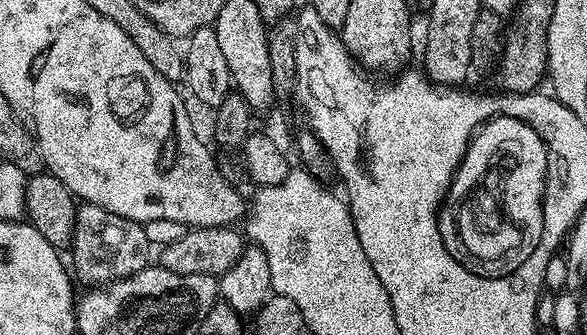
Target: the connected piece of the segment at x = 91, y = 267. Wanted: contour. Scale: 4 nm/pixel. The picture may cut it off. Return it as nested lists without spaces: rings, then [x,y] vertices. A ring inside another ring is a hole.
[[[82,203],[76,213],[73,251],[73,274],[77,278],[79,275],[86,285],[105,285],[143,271],[151,262],[152,244],[148,241],[143,224],[116,213],[108,213],[108,209],[100,209],[100,205]]]

